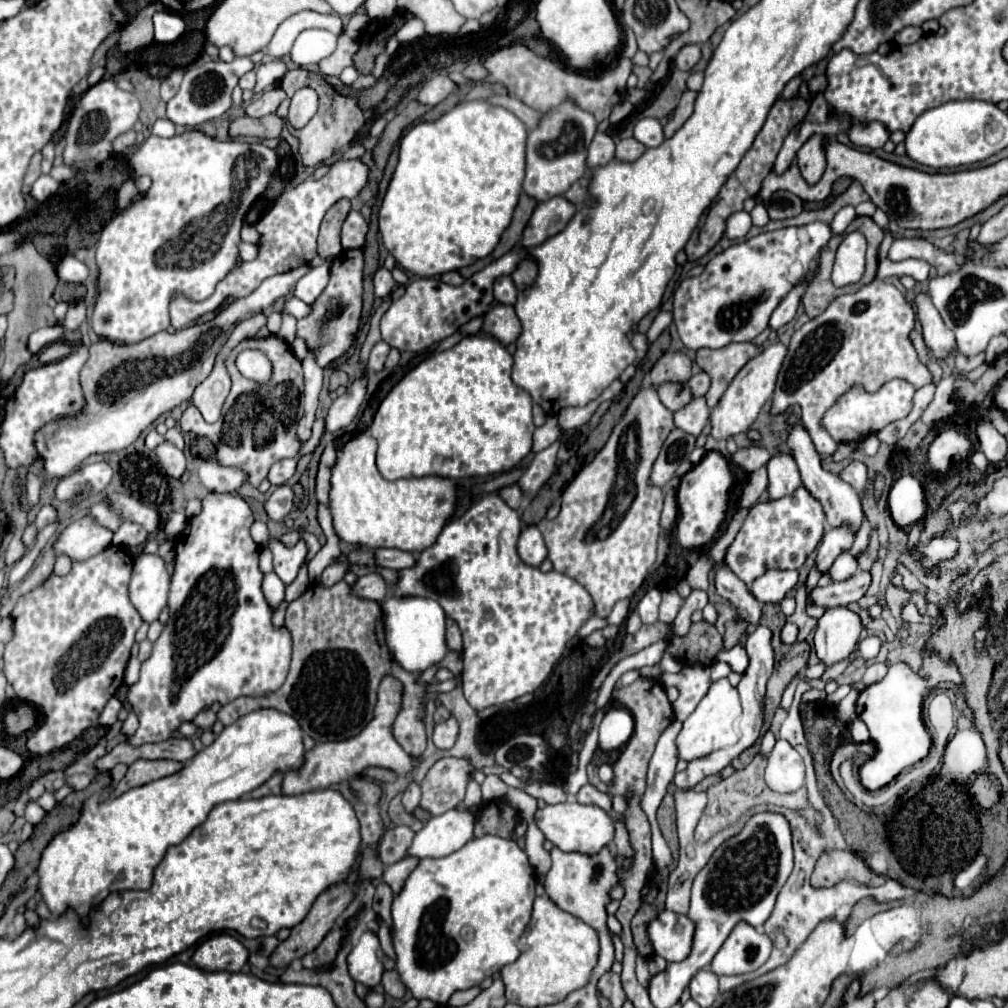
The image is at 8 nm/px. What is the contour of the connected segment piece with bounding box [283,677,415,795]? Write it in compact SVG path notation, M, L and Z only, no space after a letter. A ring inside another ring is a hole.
M393 677L383 679L383 683L379 685L379 703L377 703L373 721L359 735L355 735L351 739L331 741L331 743L315 743L315 747L311 751L305 751L303 765L297 769L289 769L285 773L283 793L299 795L299 793L307 793L307 791L327 789L335 783L347 781L355 775L361 775L363 769L367 769L367 767L385 767L399 775L411 771L415 765L415 759L409 753L405 753L403 747L391 735L391 723L399 709L399 701L401 701L401 683ZM389 701L393 701L393 703L389 703Z

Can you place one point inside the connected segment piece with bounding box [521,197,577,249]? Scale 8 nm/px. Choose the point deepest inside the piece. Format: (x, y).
(549, 217)

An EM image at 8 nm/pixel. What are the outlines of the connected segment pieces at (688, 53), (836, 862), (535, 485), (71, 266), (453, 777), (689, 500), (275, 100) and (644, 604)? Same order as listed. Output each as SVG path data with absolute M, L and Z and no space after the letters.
M685 45L673 59L675 67L681 71L691 71L691 67L701 59L701 49L699 45Z
M831 851L823 855L811 875L813 887L833 887L841 881L859 881L869 887L879 887L887 879L881 875L875 875L863 859L859 859L853 851Z
M553 443L551 447L543 449L541 453L535 455L535 459L531 461L529 471L527 471L527 473L521 477L521 481L518 482L525 497L534 497L539 491L539 487L541 487L541 485L549 479L549 475L555 471L557 449L559 449L559 443Z
M67 255L67 257L63 257L63 259L59 261L59 265L57 265L57 275L59 275L59 279L65 281L65 283L83 283L83 281L87 279L89 271L87 271L87 267L85 267L81 261L77 261L73 255Z
M439 759L421 783L421 803L419 807L431 815L441 815L449 809L455 809L463 797L465 787L471 779L473 767L465 759Z
M709 451L701 463L697 463L687 475L681 477L677 489L679 501L679 521L675 527L677 541L683 549L699 549L709 543L725 521L728 509L728 494L733 484L733 477L727 464L728 461L721 453Z
M275 87L271 91L261 93L253 103L245 105L245 115L247 117L265 117L269 113L275 113L275 109L279 107L279 103L285 99L285 91L281 87Z
M657 589L647 591L643 599L637 605L637 613L643 623L655 623L659 615L659 603L661 603L661 593Z

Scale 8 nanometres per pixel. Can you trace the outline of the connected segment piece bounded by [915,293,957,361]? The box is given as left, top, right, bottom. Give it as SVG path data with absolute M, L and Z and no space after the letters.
M919 293L915 297L915 307L917 307L917 319L923 327L923 341L931 355L935 359L945 359L957 349L955 335L951 329L945 327L939 311L935 309L929 293Z

